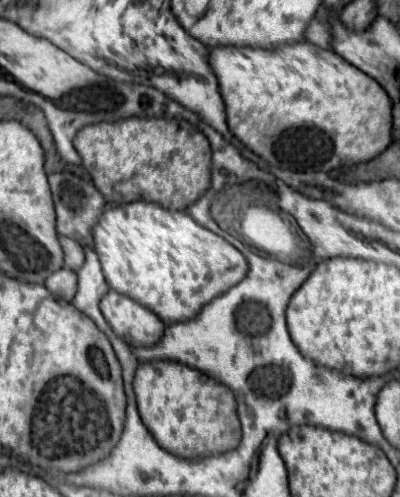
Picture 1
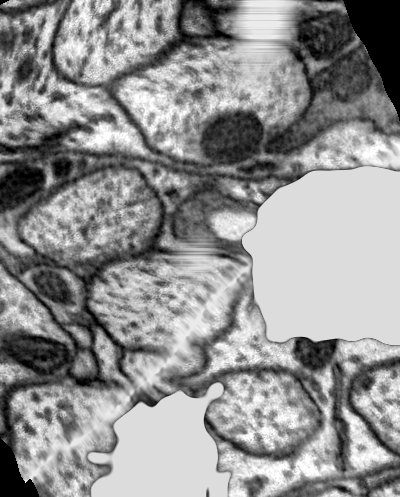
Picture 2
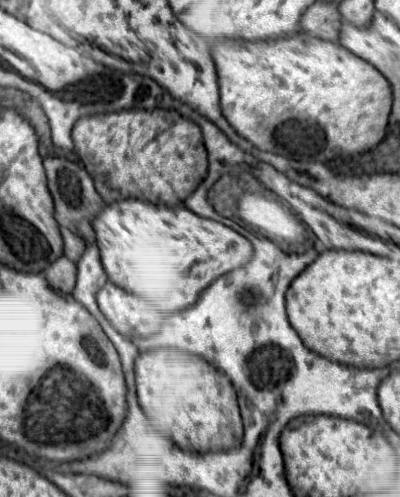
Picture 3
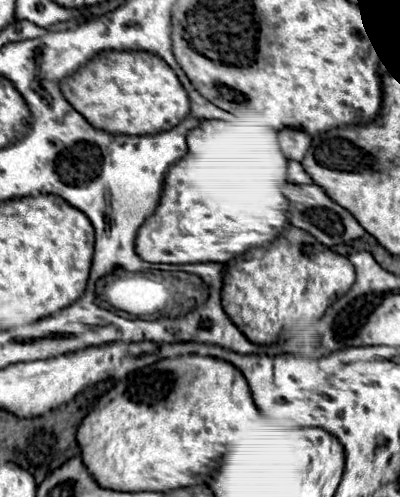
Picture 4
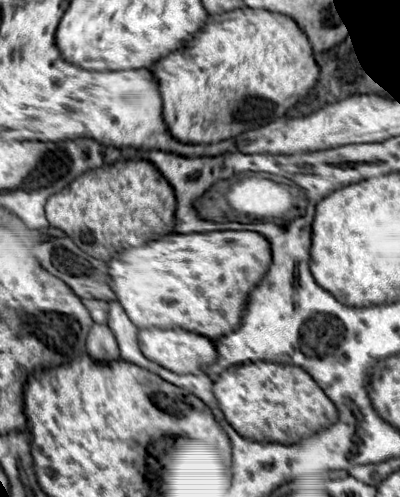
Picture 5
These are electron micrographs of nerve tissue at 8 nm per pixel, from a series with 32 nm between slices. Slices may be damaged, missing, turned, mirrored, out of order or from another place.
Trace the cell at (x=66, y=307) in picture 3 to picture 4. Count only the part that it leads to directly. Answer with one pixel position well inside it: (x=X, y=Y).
(x=277, y=51)

